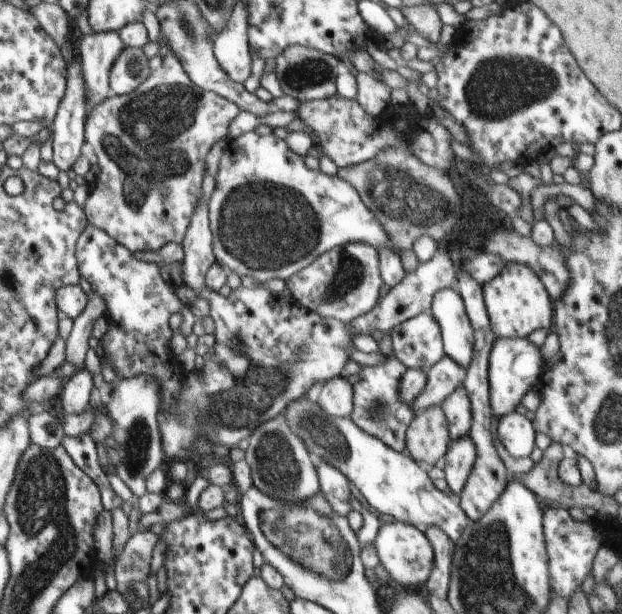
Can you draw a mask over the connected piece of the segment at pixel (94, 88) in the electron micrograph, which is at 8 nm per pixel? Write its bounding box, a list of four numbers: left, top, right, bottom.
[80,31,125,108]

